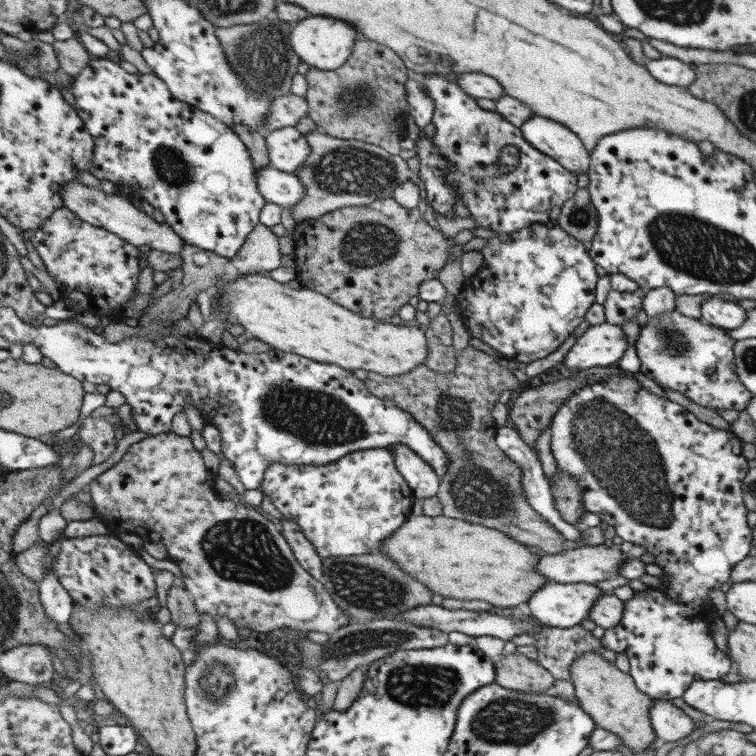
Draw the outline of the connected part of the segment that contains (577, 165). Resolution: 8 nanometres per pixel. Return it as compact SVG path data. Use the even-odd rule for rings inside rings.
M534 115L524 121L521 131L539 152L550 156L577 175L588 170L590 153L571 130L552 119Z

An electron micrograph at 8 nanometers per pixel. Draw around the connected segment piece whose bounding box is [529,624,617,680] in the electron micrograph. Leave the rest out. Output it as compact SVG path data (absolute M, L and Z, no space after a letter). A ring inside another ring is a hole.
M577 624L570 628L552 628L544 625L529 632L536 640L540 657L538 662L552 673L555 679L569 680L570 665L585 652L595 652L603 656L608 662L614 663L617 652L602 646L600 639Z

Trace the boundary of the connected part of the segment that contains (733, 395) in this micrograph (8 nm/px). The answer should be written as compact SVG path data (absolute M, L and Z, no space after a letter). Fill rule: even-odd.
M676 309L653 316L649 318L644 327L641 327L640 335L636 341L635 349L641 363L639 372L660 386L680 392L697 405L715 410L742 412L750 404L753 395L740 383L740 378L736 375L733 348L738 340L729 336L728 331L729 328L720 328L704 323L702 320L688 318Z

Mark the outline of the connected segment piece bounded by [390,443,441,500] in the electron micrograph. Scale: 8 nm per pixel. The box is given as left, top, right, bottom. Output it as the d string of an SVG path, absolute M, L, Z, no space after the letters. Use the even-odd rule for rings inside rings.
M402 443L393 444L390 450L395 456L395 467L408 483L416 500L437 495L441 479L425 460Z

